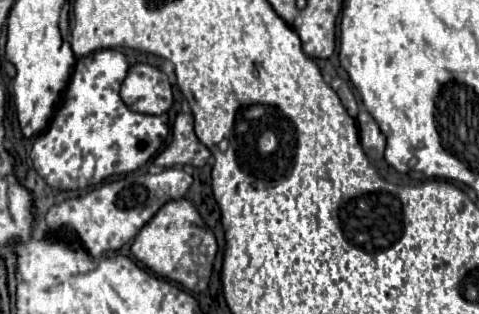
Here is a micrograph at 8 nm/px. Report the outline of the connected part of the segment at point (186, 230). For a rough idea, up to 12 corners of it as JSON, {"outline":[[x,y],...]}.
{"outline":[[169,200],[131,244],[155,274],[209,286],[217,240],[195,206]]}

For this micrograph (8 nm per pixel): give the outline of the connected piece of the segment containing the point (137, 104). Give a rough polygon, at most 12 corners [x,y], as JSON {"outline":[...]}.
{"outline":[[135,64],[121,86],[133,112],[163,114],[173,90],[159,68]]}

